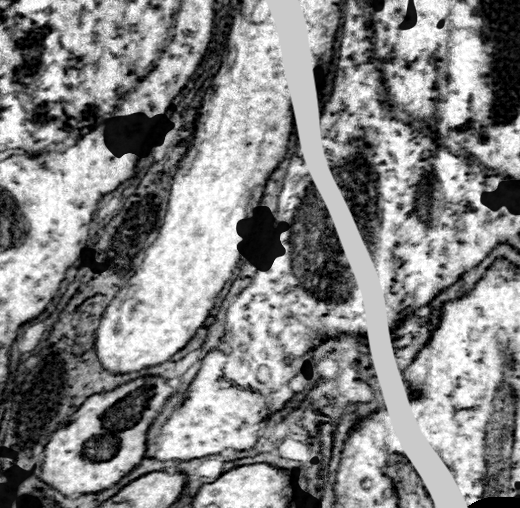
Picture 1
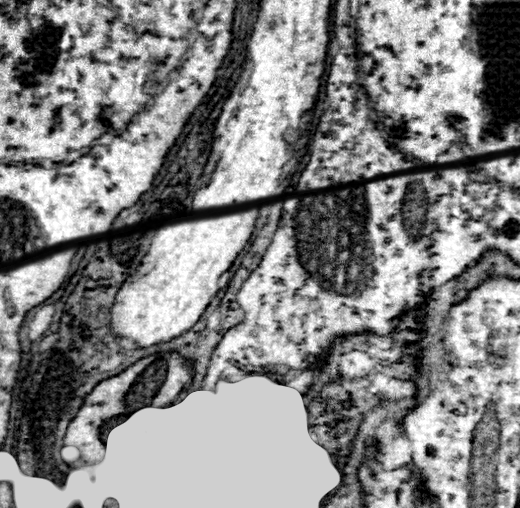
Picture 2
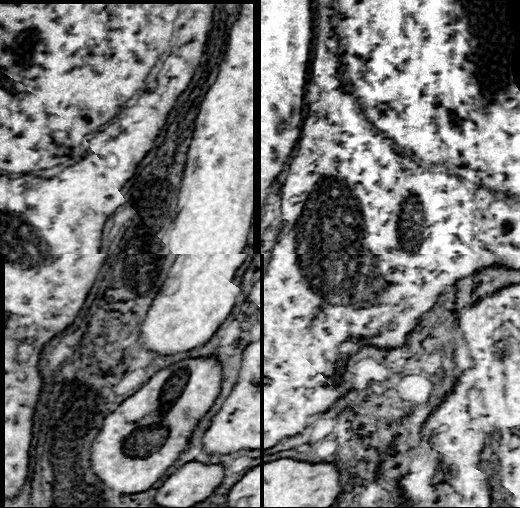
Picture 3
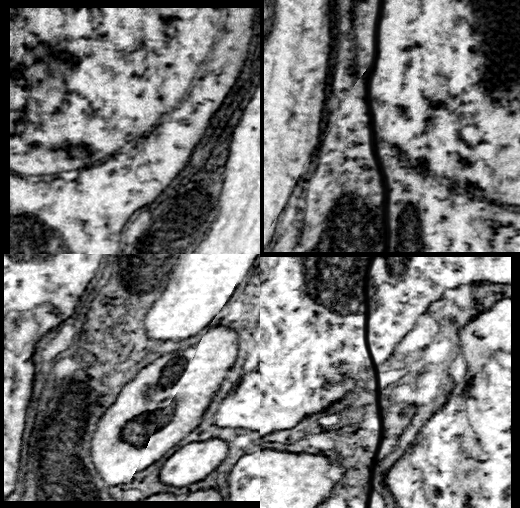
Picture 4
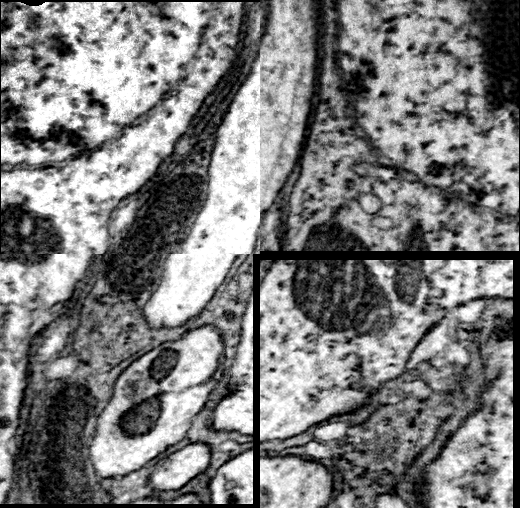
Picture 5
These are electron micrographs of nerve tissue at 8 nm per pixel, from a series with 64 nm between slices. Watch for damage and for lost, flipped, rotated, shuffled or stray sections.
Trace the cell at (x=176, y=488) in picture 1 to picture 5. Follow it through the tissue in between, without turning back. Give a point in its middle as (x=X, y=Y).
(x=172, y=473)

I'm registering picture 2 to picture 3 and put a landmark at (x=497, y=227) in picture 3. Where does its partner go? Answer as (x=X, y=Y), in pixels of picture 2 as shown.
(x=500, y=229)

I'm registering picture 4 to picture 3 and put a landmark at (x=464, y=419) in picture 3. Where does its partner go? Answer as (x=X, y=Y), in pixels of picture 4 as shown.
(x=443, y=426)

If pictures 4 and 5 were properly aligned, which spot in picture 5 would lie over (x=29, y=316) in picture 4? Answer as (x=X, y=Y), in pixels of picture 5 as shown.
(x=19, y=313)

